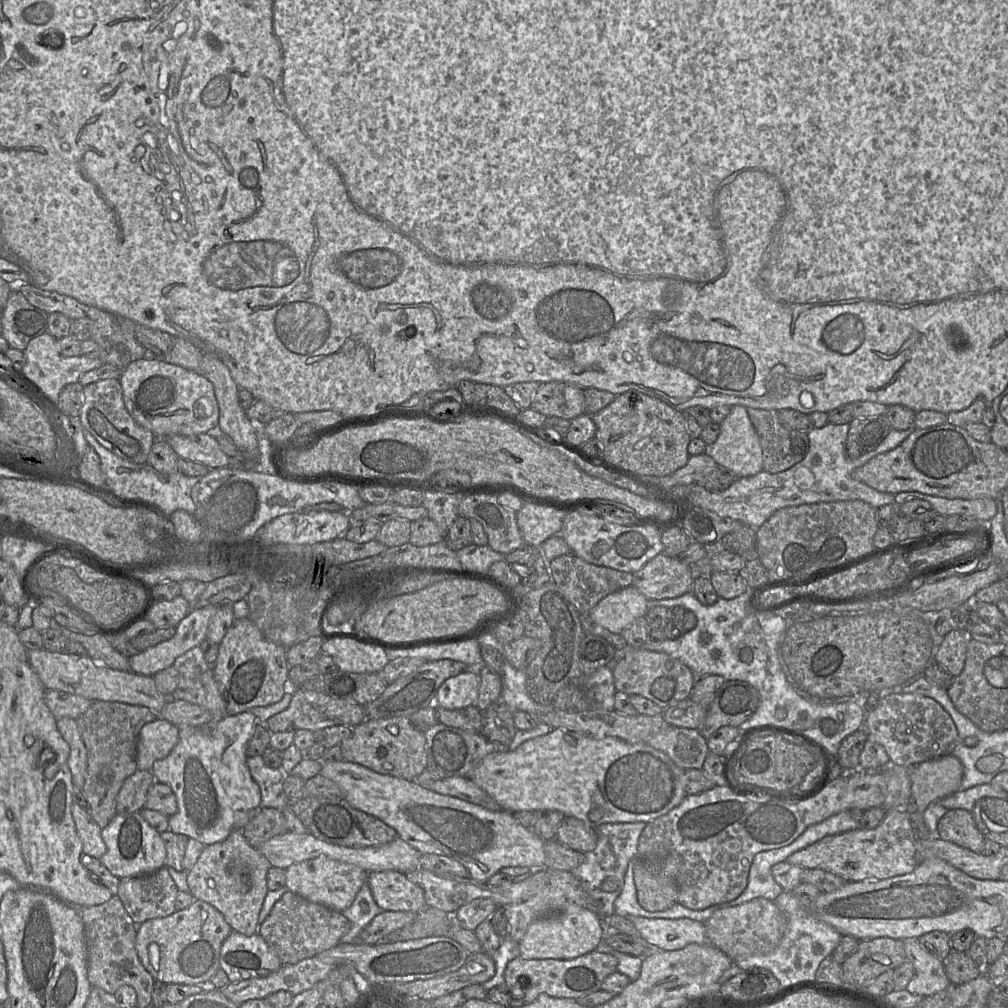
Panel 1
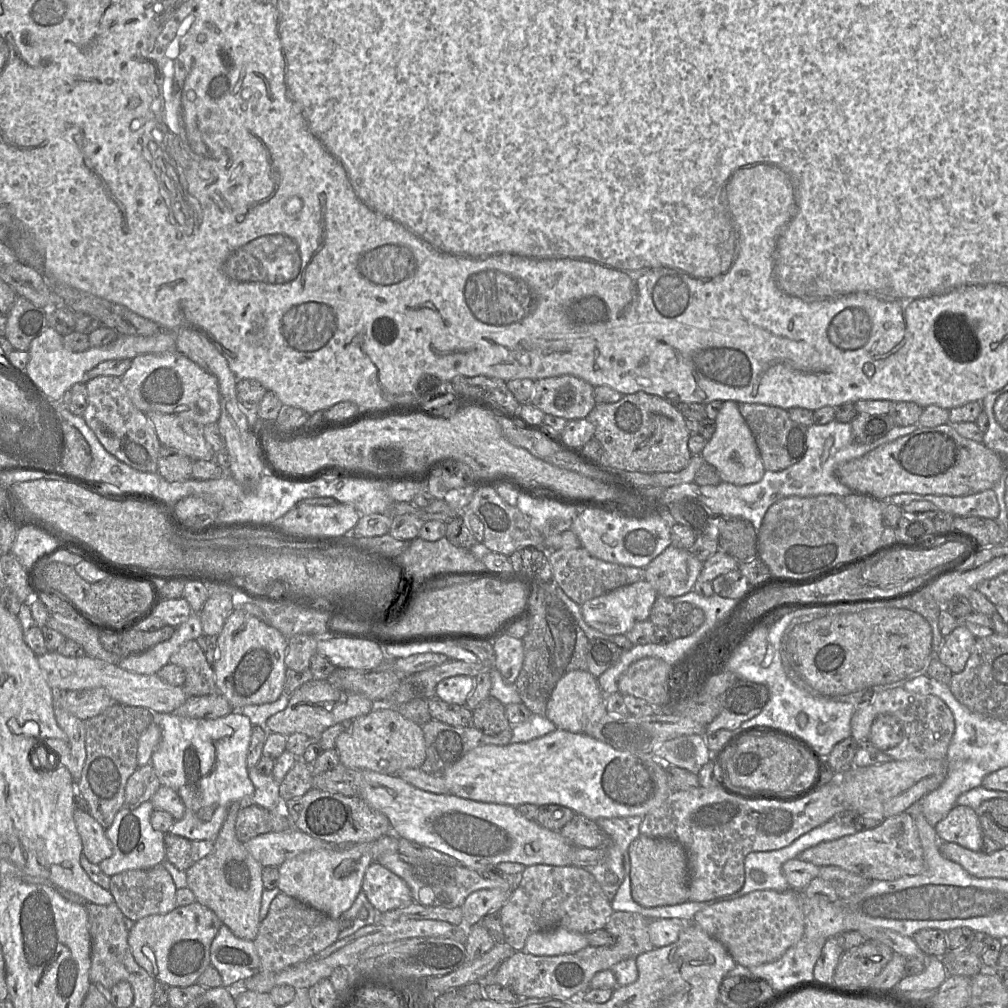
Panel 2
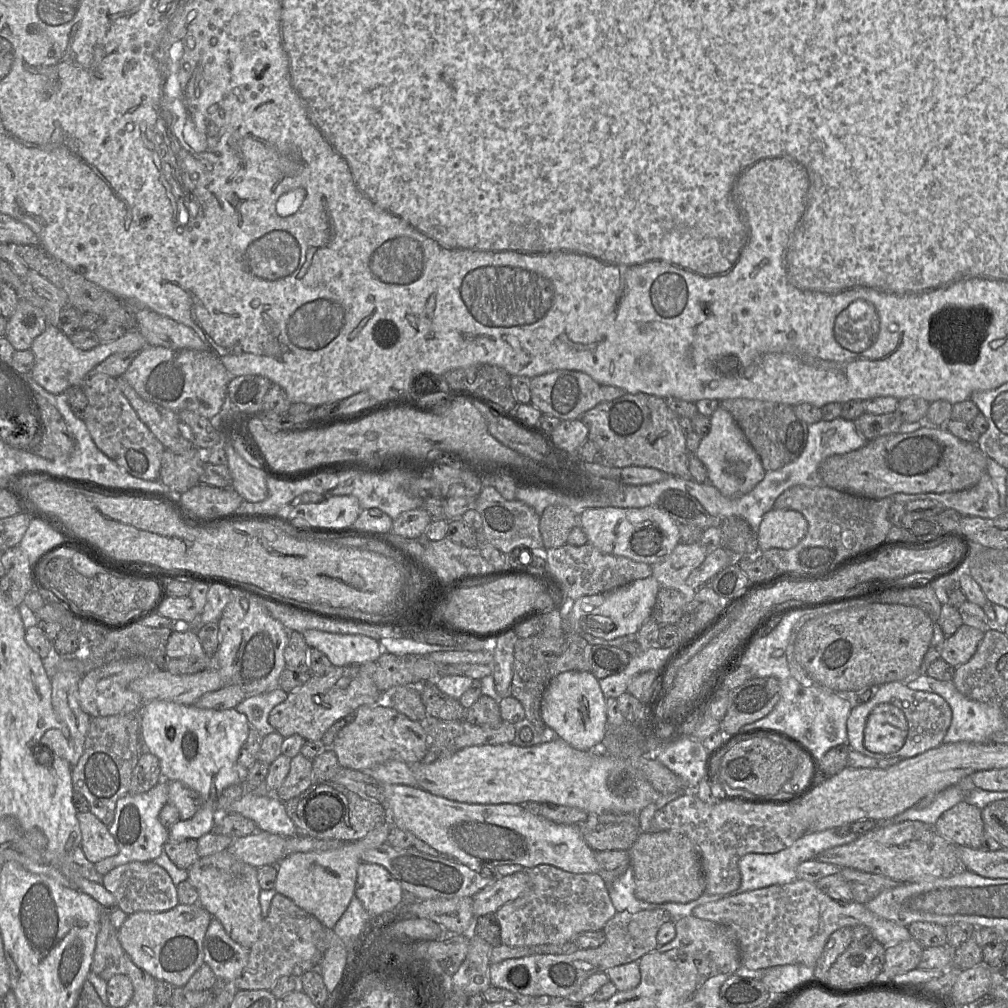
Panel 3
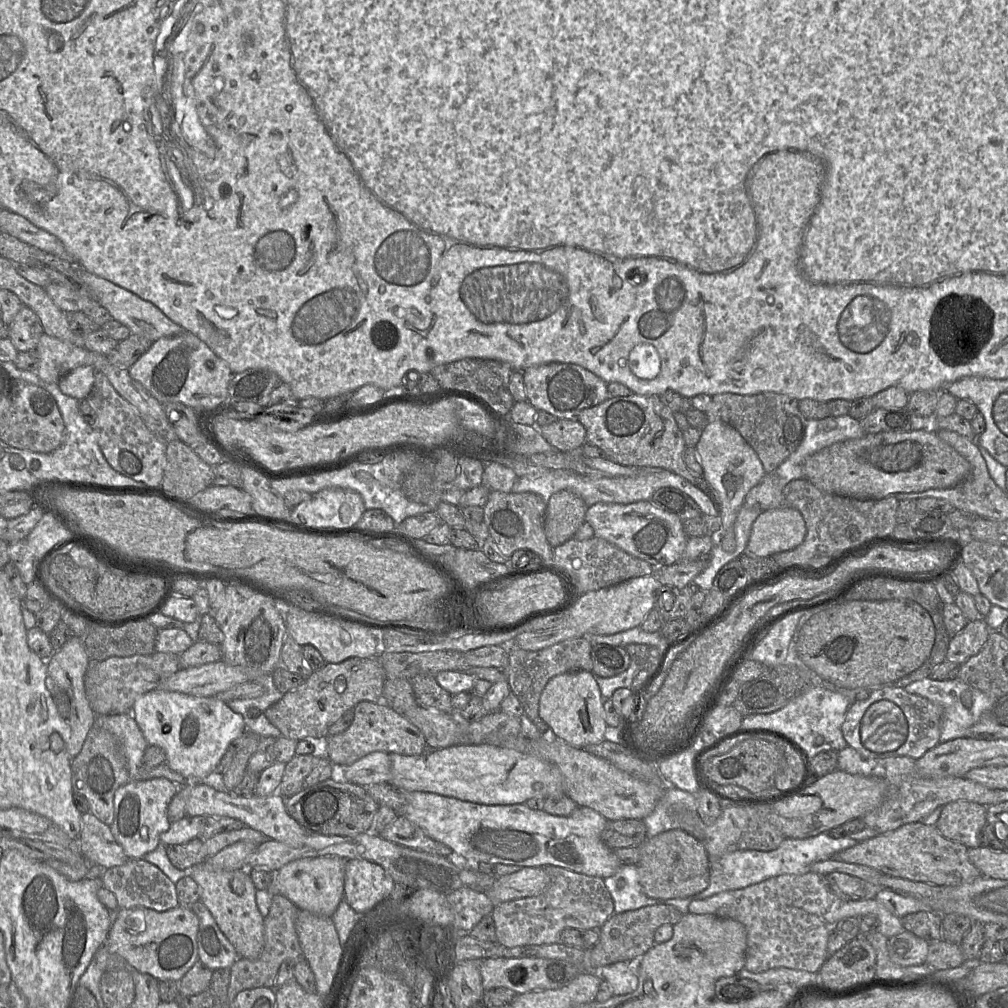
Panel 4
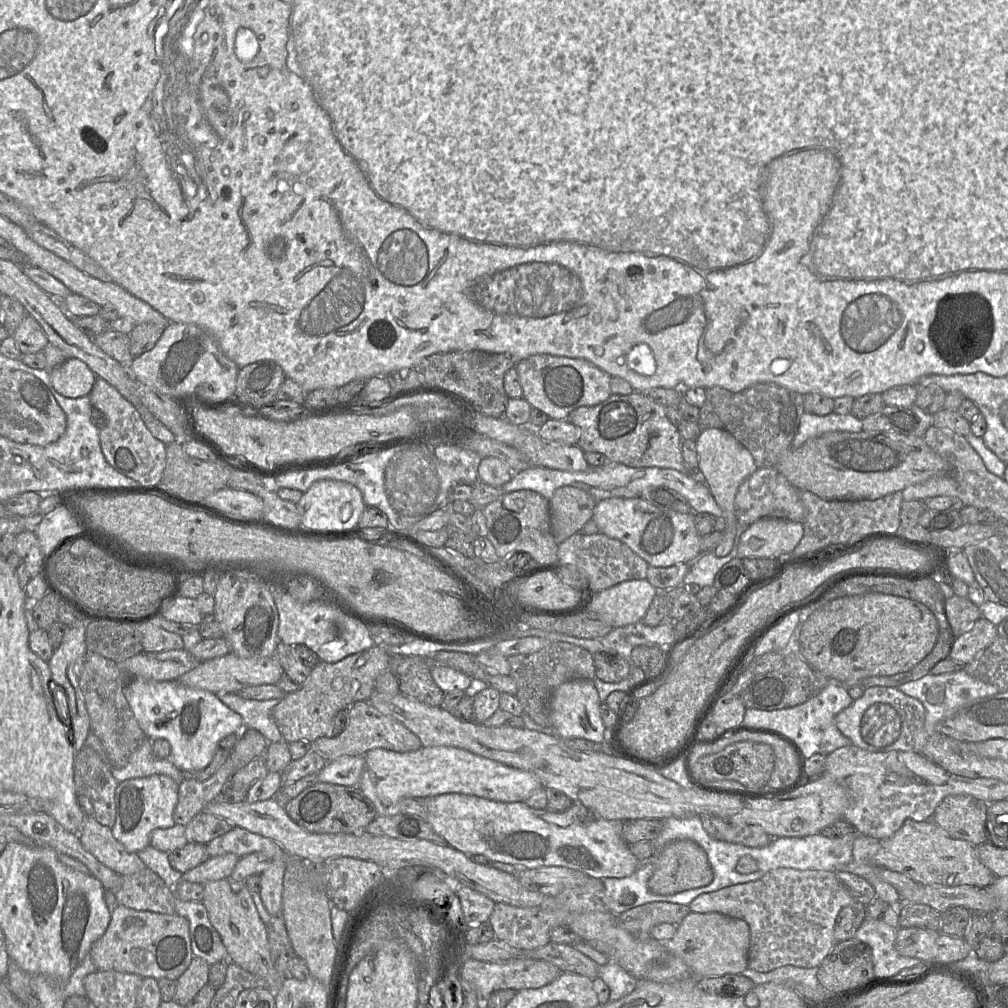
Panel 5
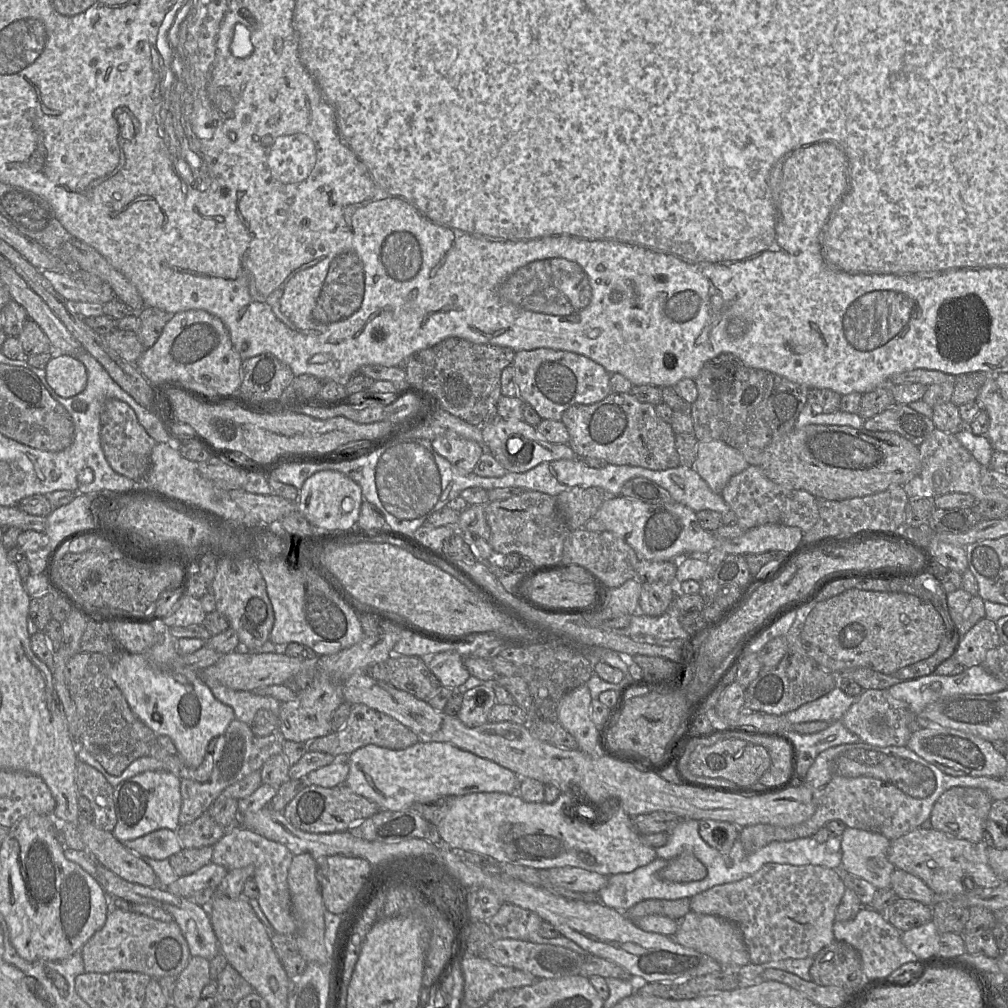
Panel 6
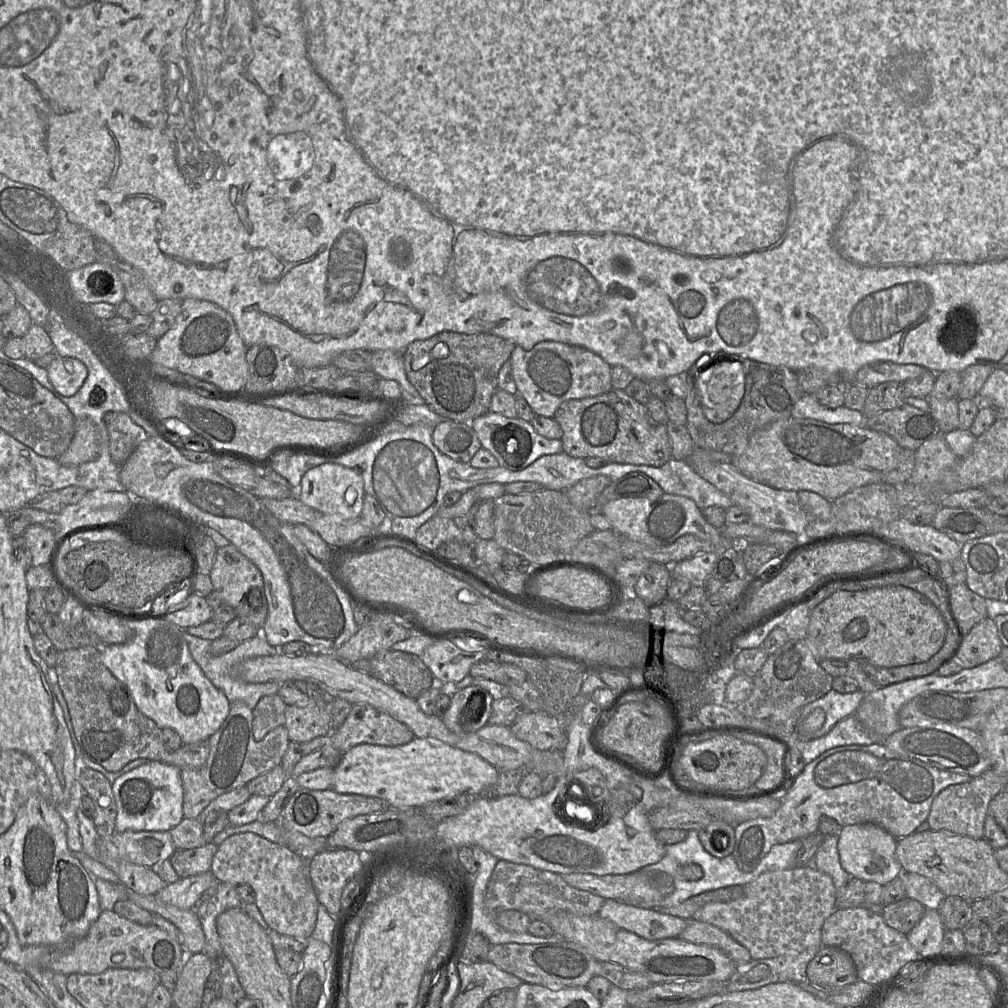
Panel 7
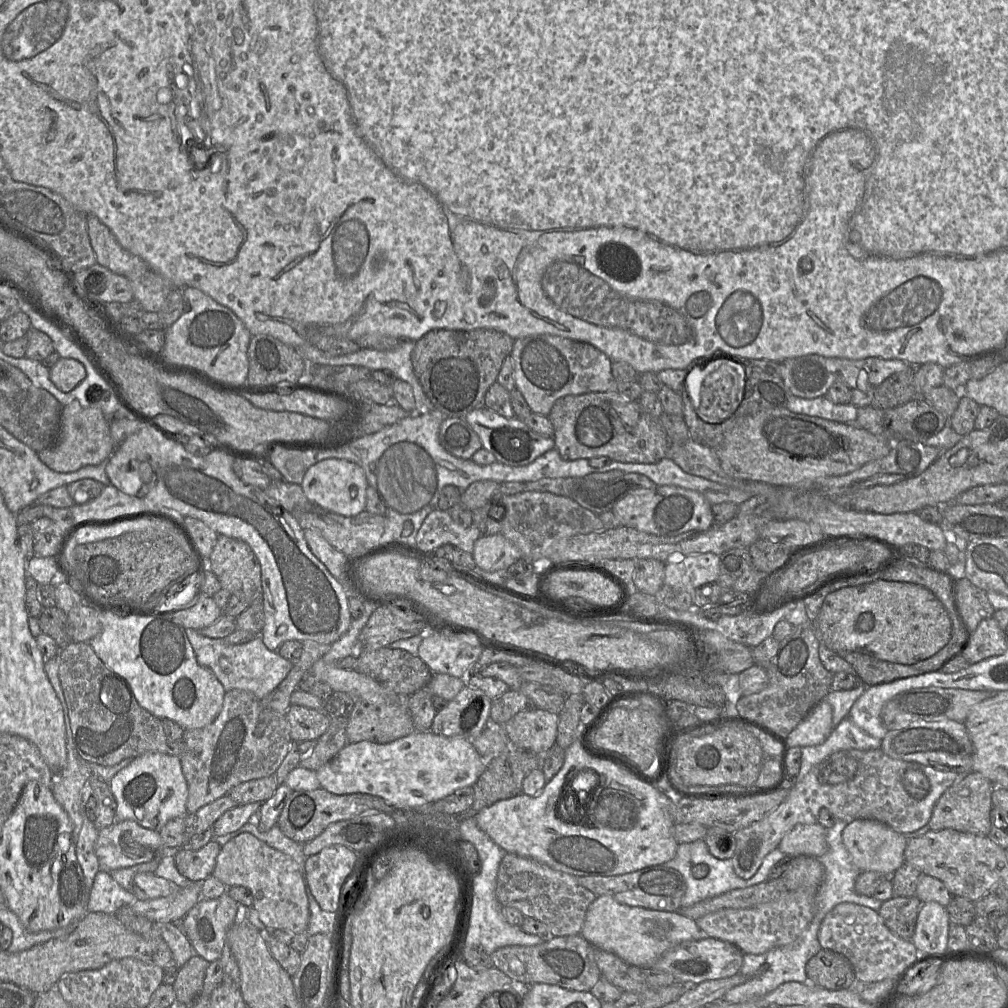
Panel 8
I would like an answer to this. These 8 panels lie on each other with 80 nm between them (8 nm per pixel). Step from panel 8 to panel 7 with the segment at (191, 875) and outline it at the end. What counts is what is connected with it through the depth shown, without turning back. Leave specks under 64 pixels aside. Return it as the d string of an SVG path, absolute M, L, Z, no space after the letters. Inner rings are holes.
M211 841L202 847L176 850L169 860L180 878L195 876L211 870L217 848Z

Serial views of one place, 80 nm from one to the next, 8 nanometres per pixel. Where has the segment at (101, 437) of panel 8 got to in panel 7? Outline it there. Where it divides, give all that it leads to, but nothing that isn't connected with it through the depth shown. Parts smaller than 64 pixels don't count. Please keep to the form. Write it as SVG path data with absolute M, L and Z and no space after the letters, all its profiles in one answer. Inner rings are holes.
M89 418L75 420L75 431L69 447L56 459L63 466L78 466L93 461L99 454L99 433Z

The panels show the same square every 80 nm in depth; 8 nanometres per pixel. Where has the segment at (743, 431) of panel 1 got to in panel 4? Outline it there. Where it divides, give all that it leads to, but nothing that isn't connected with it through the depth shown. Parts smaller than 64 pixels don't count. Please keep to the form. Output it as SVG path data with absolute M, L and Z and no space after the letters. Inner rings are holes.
M713 421L702 430L700 439L695 446L703 468L702 477L714 494L722 520L722 533L716 544L727 551L736 547L735 521L744 504L748 492L765 476L763 465L754 449L745 441L741 434L722 421Z

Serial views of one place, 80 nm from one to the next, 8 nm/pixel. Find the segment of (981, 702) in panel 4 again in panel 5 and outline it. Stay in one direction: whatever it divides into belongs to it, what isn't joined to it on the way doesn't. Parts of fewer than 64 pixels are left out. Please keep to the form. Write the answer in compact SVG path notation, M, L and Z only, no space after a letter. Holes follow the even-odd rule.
M964 669L940 675L927 674L918 680L900 685L898 689L904 694L918 699L923 704L925 708L925 730L928 737L938 733L938 723L954 716L960 709L977 699L999 693L996 686L973 678Z

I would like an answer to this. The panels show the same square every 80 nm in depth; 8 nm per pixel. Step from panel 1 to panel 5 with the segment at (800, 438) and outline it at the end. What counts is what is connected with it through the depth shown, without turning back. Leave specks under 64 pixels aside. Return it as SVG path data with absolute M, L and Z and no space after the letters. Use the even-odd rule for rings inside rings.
M771 382L757 383L740 392L731 392L721 387L705 389L706 399L700 407L698 424L701 429L717 428L729 432L753 456L757 467L775 467L791 448L804 413L803 395Z

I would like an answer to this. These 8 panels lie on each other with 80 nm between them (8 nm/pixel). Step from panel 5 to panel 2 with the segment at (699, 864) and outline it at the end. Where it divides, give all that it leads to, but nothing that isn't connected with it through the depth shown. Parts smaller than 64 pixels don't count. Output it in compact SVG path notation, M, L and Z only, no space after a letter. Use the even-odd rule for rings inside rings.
M639 835L629 846L632 898L643 907L681 904L689 901L689 867L685 848L669 838Z

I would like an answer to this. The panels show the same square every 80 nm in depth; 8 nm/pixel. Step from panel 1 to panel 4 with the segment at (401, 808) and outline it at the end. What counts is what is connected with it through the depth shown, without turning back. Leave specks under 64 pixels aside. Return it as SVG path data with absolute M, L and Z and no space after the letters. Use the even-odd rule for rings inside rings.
M420 791L405 792L404 795L406 804L403 815L419 826L429 837L447 845L457 856L464 858L473 871L478 871L477 862L520 867L558 866L604 879L614 875L622 866L614 852L615 849L610 849L601 839L602 832L609 821L588 807L578 806L569 816L555 816L545 811L532 810L525 803L486 805Z

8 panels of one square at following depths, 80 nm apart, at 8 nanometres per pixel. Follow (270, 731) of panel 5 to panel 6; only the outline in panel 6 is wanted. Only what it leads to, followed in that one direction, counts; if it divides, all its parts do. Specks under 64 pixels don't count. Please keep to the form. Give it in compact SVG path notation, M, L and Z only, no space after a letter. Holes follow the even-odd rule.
M217 681L204 682L220 702L234 710L235 717L238 720L243 721L250 727L258 710L269 710L279 716L281 702L272 697L258 695L252 691L233 690Z

